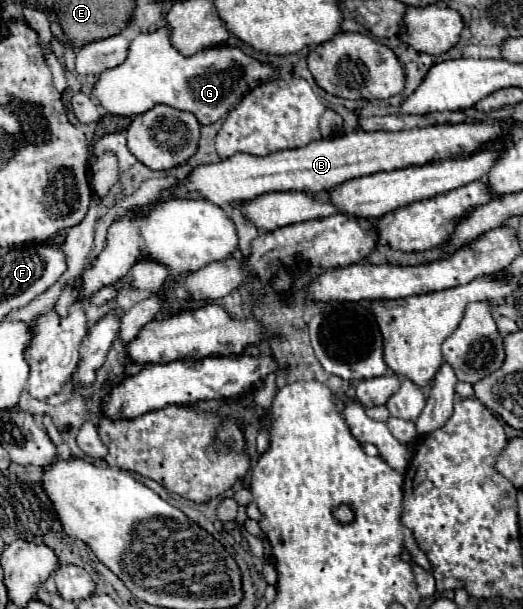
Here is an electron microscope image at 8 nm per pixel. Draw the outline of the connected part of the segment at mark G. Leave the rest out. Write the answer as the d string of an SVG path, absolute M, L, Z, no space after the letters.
M170 28L138 34L130 42L130 52L124 64L100 74L94 84L94 98L110 114L132 116L144 114L156 104L168 104L176 110L192 112L202 126L218 122L242 100L254 86L274 80L278 68L248 56L238 46L214 46L198 50L192 56L180 54L170 42Z

